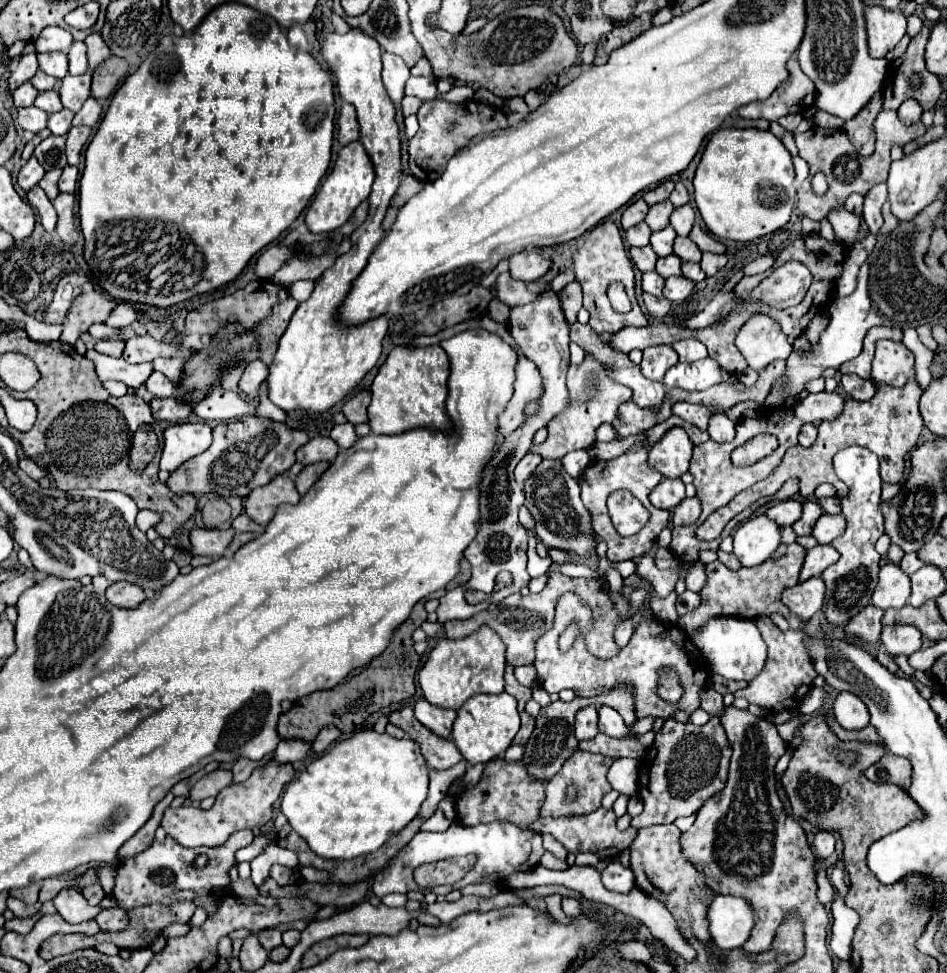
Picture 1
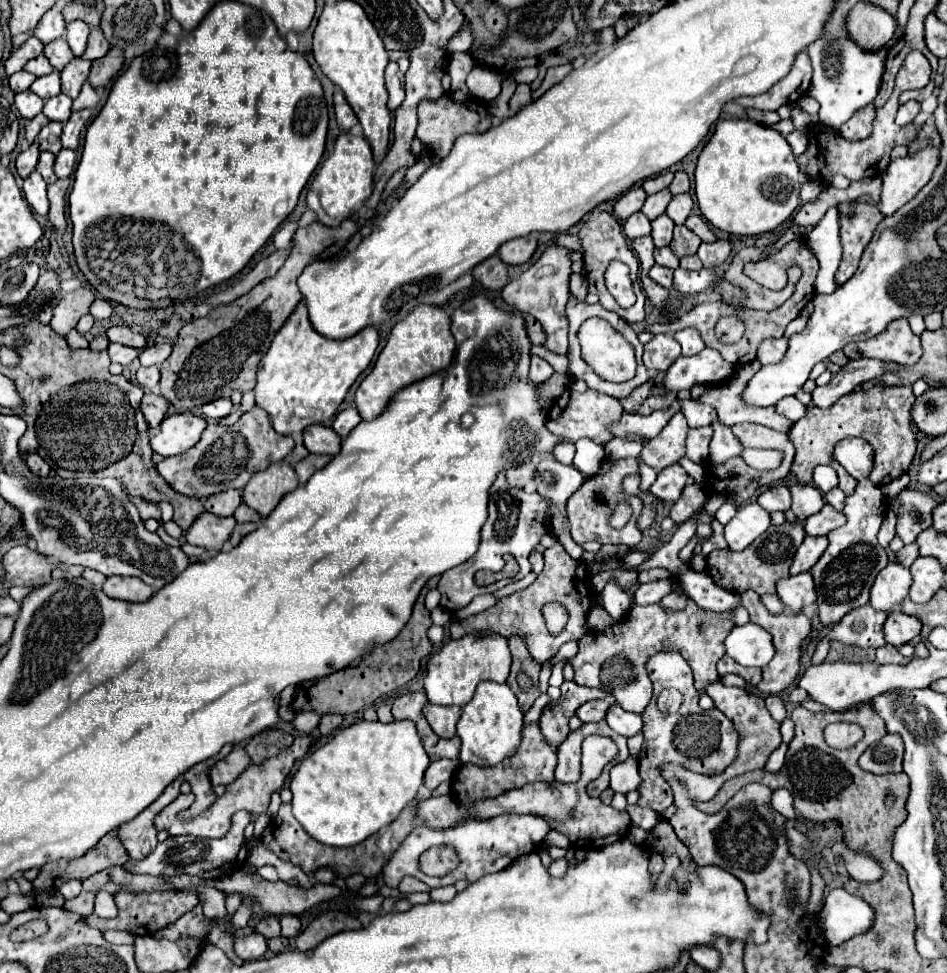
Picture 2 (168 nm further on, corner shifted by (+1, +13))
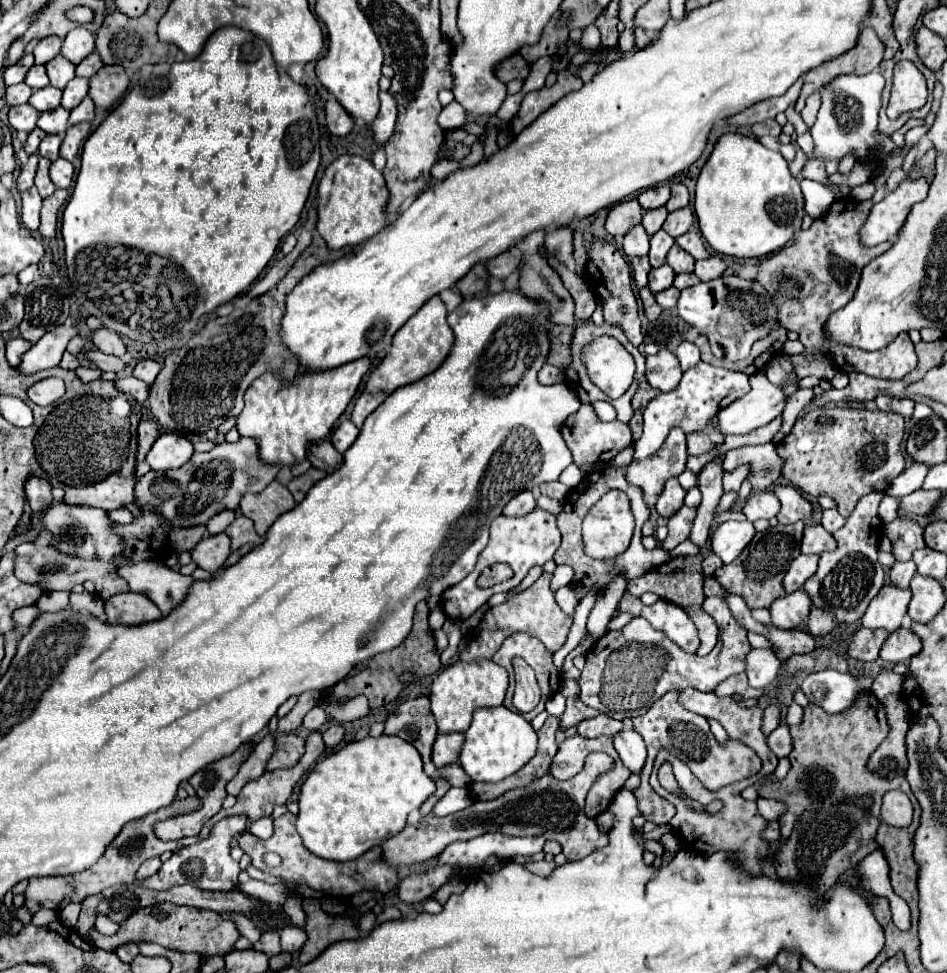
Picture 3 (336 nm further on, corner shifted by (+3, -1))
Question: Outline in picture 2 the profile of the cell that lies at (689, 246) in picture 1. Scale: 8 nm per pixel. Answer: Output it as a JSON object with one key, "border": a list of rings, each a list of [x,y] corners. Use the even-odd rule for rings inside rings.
{"border":[[[675,226],[675,232],[673,232],[673,240],[669,244],[669,248],[673,250],[673,254],[677,258],[683,258],[683,256],[689,256],[689,254],[695,254],[697,248],[701,244],[701,238],[697,234],[693,234],[689,228],[685,226]]]}

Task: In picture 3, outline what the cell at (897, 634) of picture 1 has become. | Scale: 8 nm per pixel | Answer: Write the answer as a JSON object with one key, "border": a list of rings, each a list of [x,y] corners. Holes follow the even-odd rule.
{"border":[[[899,628],[893,634],[889,634],[889,638],[881,648],[879,658],[891,664],[897,664],[897,662],[907,662],[919,650],[921,650],[921,640],[917,638],[917,634],[907,628]]]}

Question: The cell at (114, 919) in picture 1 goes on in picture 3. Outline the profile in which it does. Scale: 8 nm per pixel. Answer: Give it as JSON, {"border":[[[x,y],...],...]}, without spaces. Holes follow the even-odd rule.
{"border":[[[99,914],[99,916],[97,916],[97,922],[95,922],[95,928],[97,928],[101,934],[107,934],[107,936],[111,936],[111,934],[115,934],[115,932],[117,932],[119,924],[117,924],[117,922],[113,922],[109,916],[105,916],[105,914]]]}

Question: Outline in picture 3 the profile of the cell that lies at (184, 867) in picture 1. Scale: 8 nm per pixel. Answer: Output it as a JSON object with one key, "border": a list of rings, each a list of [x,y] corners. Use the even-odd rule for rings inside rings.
{"border":[[[243,814],[217,822],[213,832],[209,834],[209,838],[205,838],[203,842],[197,842],[193,846],[181,848],[175,854],[175,858],[171,856],[167,862],[163,862],[163,866],[159,868],[159,872],[155,876],[141,880],[139,884],[149,890],[167,890],[177,884],[191,884],[201,890],[233,890],[233,888],[237,888],[237,876],[239,876],[241,868],[239,868],[239,862],[231,858],[231,840],[235,834],[243,834],[245,830],[247,830],[247,818],[243,818]]]}

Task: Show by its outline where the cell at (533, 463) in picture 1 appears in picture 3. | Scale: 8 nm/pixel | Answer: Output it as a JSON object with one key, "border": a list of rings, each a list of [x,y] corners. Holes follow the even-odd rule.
{"border":[[[525,490],[525,492],[517,494],[515,498],[511,498],[507,502],[507,506],[503,508],[503,514],[505,516],[523,516],[523,514],[531,512],[535,506],[537,506],[537,502],[535,502],[533,492],[531,490]]]}

